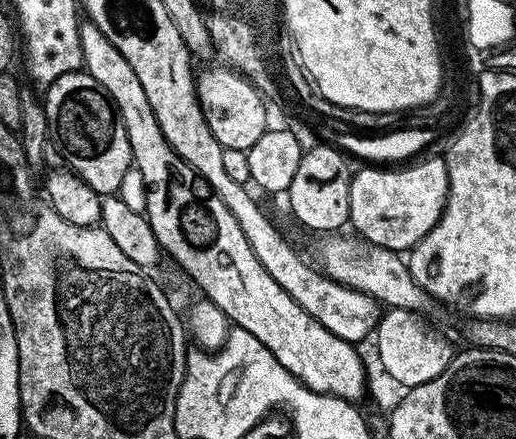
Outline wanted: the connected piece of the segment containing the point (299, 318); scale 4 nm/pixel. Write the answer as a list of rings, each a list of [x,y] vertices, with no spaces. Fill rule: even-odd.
[[[90,20],[79,23],[81,36],[81,52],[83,53],[82,69],[87,71],[97,84],[115,101],[121,120],[124,121],[128,133],[129,144],[132,145],[133,166],[140,170],[147,189],[147,209],[145,211],[149,224],[153,228],[153,236],[157,236],[159,249],[167,254],[199,285],[199,294],[208,298],[221,312],[225,312],[228,322],[245,332],[253,332],[273,356],[295,378],[303,382],[313,392],[328,394],[352,404],[358,403],[359,397],[368,393],[366,368],[356,347],[350,342],[341,340],[341,336],[333,336],[329,328],[317,324],[265,268],[261,268],[261,260],[253,256],[253,248],[249,248],[249,240],[245,240],[245,232],[241,232],[241,224],[237,224],[237,216],[225,208],[225,204],[211,190],[211,185],[195,173],[188,162],[181,160],[177,152],[165,140],[161,132],[161,124],[157,124],[157,116],[153,116],[153,107],[149,104],[149,96],[145,96],[145,88],[141,88],[141,80],[137,80],[137,72],[129,68],[129,60],[109,44],[105,32],[97,28]]]

